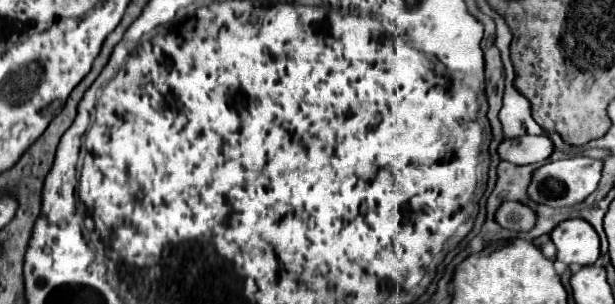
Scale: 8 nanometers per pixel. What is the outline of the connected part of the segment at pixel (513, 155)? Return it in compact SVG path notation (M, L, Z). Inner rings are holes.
M541 135L541 137L521 137L521 139L503 139L497 147L497 153L503 161L517 163L517 165L529 165L529 163L543 163L553 151L553 143Z

